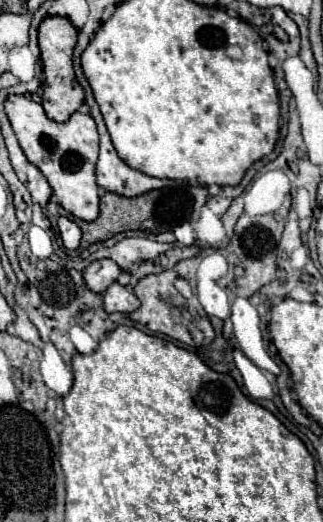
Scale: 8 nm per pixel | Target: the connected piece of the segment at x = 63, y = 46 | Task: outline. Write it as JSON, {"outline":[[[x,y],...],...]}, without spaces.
{"outline":[[[45,17],[39,25],[39,49],[45,71],[45,87],[43,87],[43,109],[53,121],[67,121],[85,101],[85,91],[77,83],[73,71],[73,49],[77,45],[77,29],[71,25],[67,17]]]}

